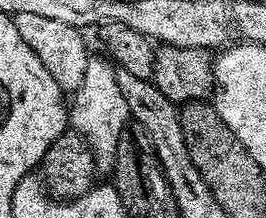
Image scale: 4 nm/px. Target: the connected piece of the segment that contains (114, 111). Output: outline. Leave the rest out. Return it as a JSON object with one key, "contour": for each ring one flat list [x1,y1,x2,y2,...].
{"contour":[[88,57,85,77,73,91,69,102,69,126,70,129,79,131,89,144,95,157,96,171,111,172,115,168,117,140,121,140,121,132,129,124,131,113,125,96,121,96,121,87,117,84,116,67,106,57,103,58]]}

